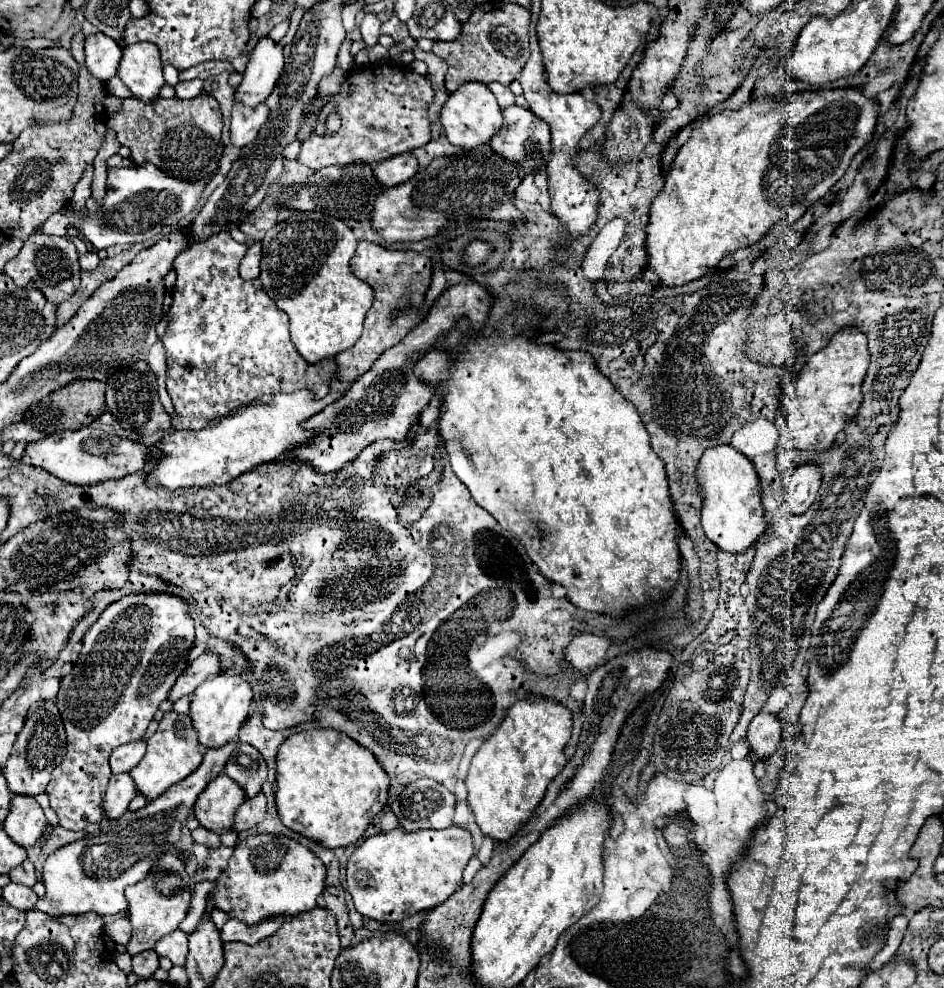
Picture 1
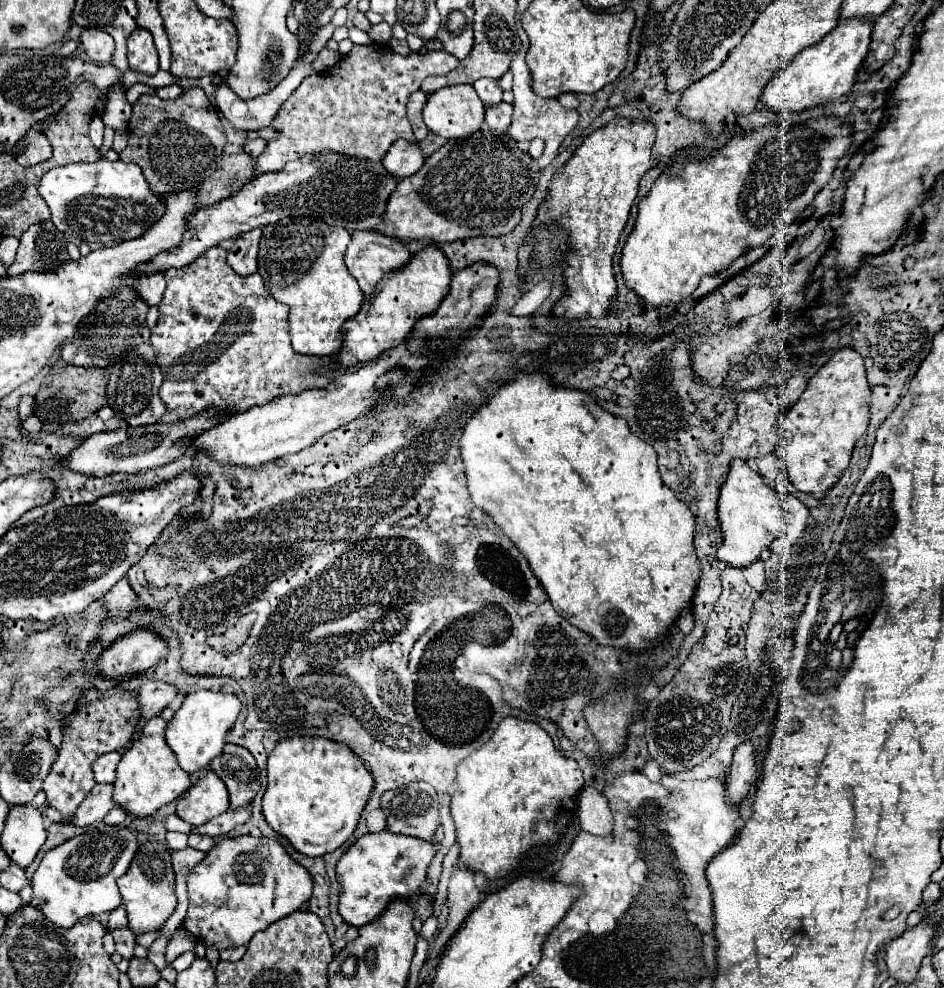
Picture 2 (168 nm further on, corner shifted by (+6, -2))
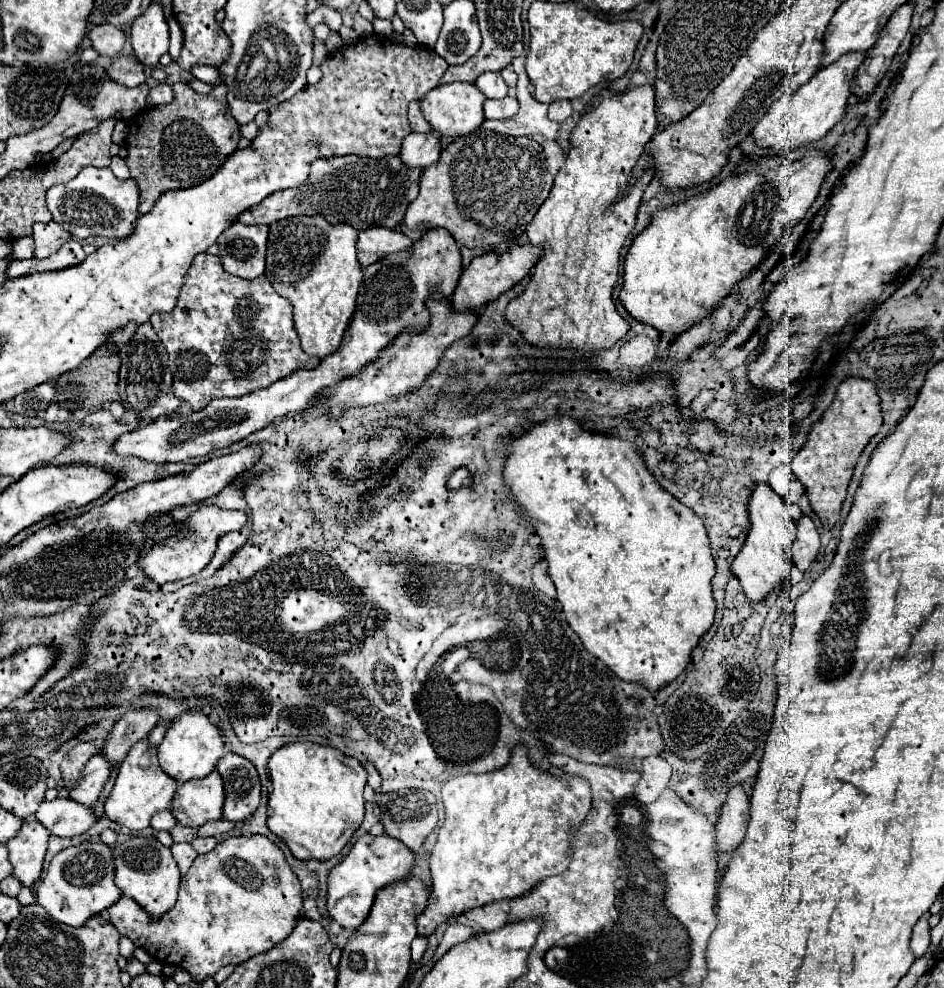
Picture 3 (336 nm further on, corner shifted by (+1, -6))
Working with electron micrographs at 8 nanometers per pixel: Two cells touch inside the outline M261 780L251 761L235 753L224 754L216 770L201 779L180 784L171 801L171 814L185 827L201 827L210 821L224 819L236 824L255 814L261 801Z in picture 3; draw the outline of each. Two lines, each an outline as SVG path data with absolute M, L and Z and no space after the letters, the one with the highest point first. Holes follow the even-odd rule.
M235 753L224 754L217 762L224 785L224 805L220 819L236 824L255 814L261 801L261 780L251 761Z
M214 770L201 779L180 784L171 801L171 814L185 827L201 827L220 819L224 797L222 777Z

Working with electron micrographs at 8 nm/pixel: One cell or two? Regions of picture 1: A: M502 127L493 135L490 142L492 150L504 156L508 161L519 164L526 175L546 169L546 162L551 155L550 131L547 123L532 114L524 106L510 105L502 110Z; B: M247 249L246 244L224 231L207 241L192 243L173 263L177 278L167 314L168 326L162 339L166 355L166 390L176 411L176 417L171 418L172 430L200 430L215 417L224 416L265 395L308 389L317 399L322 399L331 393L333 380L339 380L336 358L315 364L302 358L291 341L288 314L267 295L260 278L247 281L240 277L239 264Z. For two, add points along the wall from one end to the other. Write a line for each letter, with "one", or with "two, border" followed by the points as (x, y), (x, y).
A: one
B: one

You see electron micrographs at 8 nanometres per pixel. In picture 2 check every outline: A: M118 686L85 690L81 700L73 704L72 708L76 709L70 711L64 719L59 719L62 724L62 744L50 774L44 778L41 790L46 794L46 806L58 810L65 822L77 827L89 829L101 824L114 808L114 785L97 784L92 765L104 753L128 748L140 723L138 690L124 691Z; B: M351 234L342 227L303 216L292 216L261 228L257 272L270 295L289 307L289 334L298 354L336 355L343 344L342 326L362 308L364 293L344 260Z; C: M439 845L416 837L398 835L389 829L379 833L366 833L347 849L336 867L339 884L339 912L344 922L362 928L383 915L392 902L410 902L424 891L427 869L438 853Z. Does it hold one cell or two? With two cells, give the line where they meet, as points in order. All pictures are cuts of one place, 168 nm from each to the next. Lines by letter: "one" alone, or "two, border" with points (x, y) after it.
A: two, border (97, 784), (74, 810), (70, 822)
B: one
C: one

